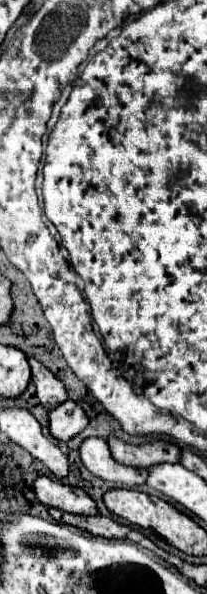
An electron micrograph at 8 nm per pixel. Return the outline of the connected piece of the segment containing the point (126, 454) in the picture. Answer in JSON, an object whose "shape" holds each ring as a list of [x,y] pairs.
{"shape":[[[109,438],[107,440],[113,458],[119,464],[125,466],[133,466],[133,468],[151,468],[155,464],[163,464],[163,462],[179,462],[181,450],[171,444],[171,442],[151,442],[151,444],[143,444],[143,446],[133,446],[133,444],[125,444],[123,440],[117,438]]]}

